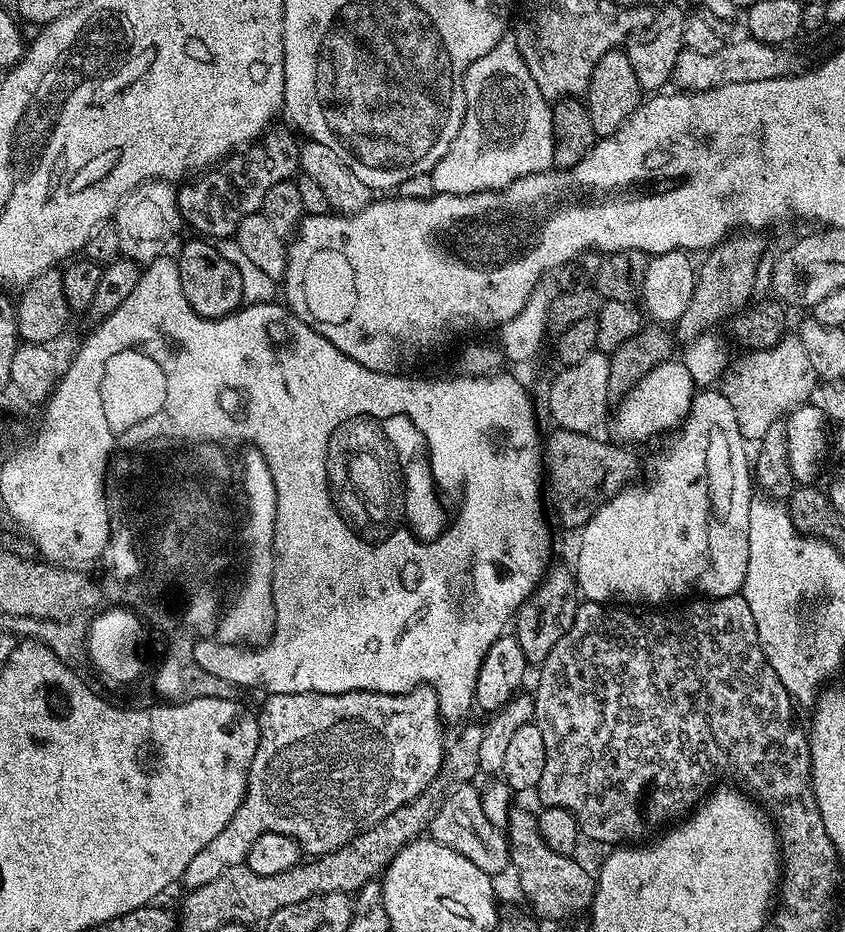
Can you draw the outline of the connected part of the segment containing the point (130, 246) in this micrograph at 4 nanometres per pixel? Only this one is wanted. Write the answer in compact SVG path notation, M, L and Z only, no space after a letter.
M145 180L124 195L116 208L114 227L121 253L141 266L147 266L161 255L168 239L182 228L180 211L176 205L177 189L166 180Z

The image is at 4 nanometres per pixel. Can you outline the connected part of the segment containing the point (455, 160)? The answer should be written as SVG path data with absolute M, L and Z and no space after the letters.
M504 35L482 58L475 60L464 75L464 117L462 126L450 142L450 150L441 158L430 173L437 193L469 196L475 192L495 192L503 190L520 176L529 176L535 172L546 172L553 167L554 138L552 137L552 110L548 99L541 94L538 82L530 78L526 62L516 49L515 39Z

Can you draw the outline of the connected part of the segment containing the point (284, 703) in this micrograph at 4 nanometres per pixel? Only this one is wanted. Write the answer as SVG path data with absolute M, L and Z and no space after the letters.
M425 686L416 688L412 692L395 692L394 694L386 694L385 692L278 694L277 696L269 695L265 700L268 701L261 706L260 712L258 711L260 741L258 742L258 750L254 750L254 762L250 762L246 794L234 814L234 818L230 818L230 822L226 822L222 834L210 838L210 842L206 842L206 846L202 846L202 850L198 850L198 854L194 854L190 866L186 866L182 877L185 889L191 890L198 886L206 886L206 882L214 882L214 878L218 878L218 874L226 874L226 870L230 870L230 866L245 863L250 854L250 846L254 846L254 842L258 842L258 838L262 838L262 834L267 832L286 834L290 838L294 838L294 842L299 844L309 857L315 858L322 854L330 854L334 850L338 850L338 846L346 846L346 842L350 842L350 838L354 838L358 833L370 830L370 826L382 822L382 818L386 818L386 814L394 814L394 810L398 810L398 806L408 804L415 796L425 792L430 786L430 782L440 775L440 763L444 760L446 751L446 736L444 740L443 728L445 725L442 723L440 714L440 700L436 696L436 691L430 687Z

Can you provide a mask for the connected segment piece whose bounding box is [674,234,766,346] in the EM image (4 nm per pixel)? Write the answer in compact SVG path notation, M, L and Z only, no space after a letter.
M729 235L724 243L716 245L703 257L705 260L701 264L699 262L692 301L674 323L674 336L681 345L688 345L700 335L711 333L716 328L715 324L722 323L726 316L731 317L749 303L752 290L757 289L756 271L759 260L766 253L766 247L756 236L759 235Z

